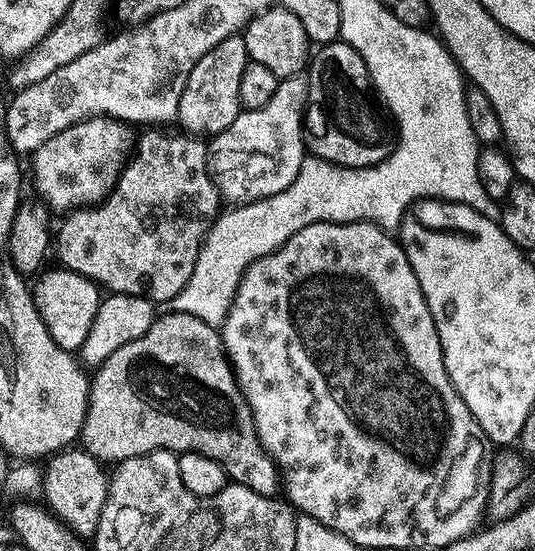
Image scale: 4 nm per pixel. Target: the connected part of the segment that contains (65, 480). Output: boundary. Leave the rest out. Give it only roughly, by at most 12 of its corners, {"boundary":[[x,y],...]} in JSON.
{"boundary":[[84,449],[56,454],[43,475],[48,510],[96,535],[106,468]]}

